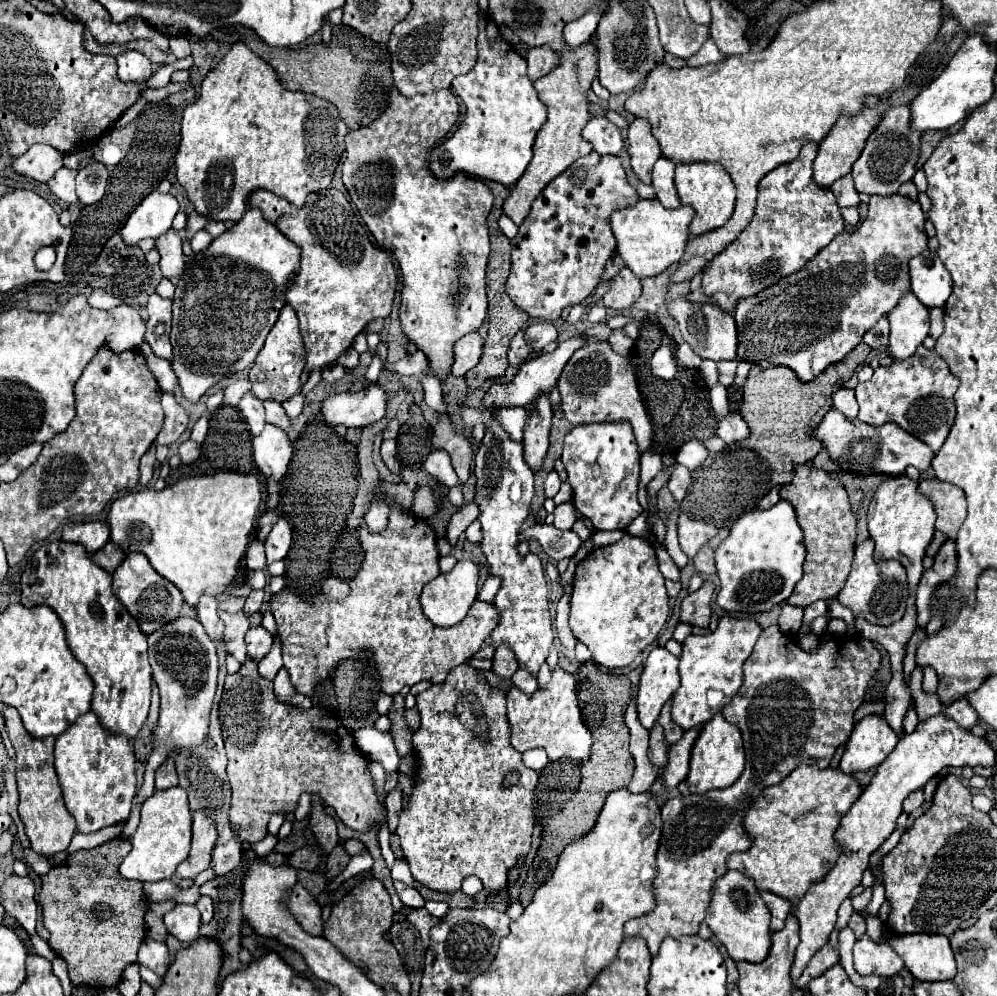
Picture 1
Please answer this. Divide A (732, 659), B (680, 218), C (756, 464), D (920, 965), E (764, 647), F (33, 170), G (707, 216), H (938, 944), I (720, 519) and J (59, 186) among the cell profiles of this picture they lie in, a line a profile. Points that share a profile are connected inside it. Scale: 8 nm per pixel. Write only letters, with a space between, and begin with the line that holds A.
A
B
C I
D H
E
F
G
J

